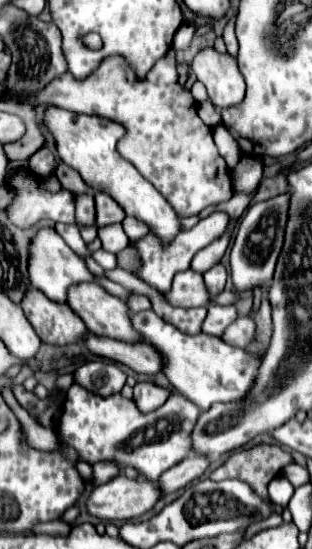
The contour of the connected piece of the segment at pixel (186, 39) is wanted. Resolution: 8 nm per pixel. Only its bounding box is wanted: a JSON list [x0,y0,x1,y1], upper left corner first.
[172,22,196,52]

